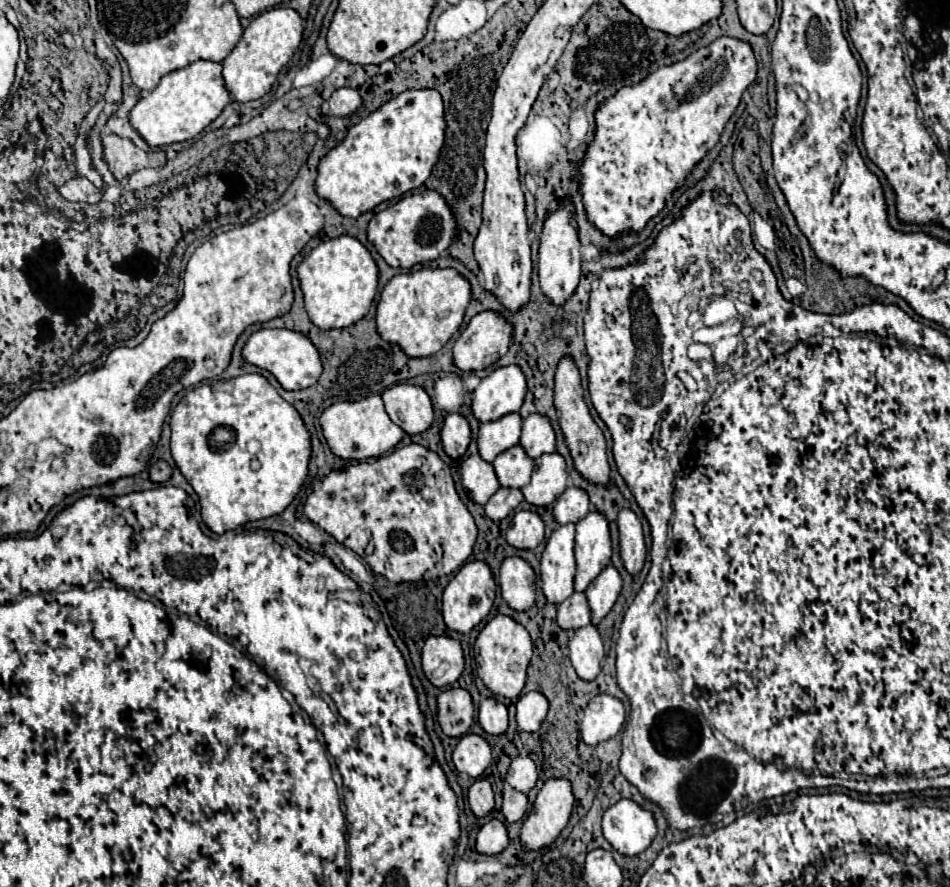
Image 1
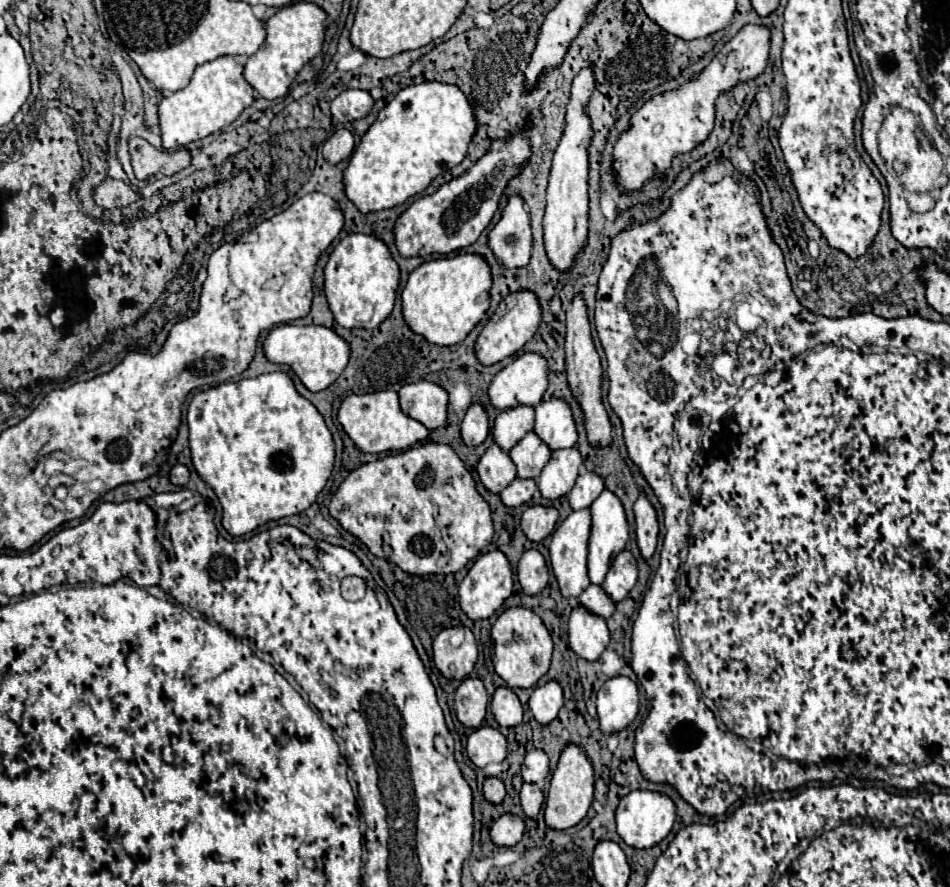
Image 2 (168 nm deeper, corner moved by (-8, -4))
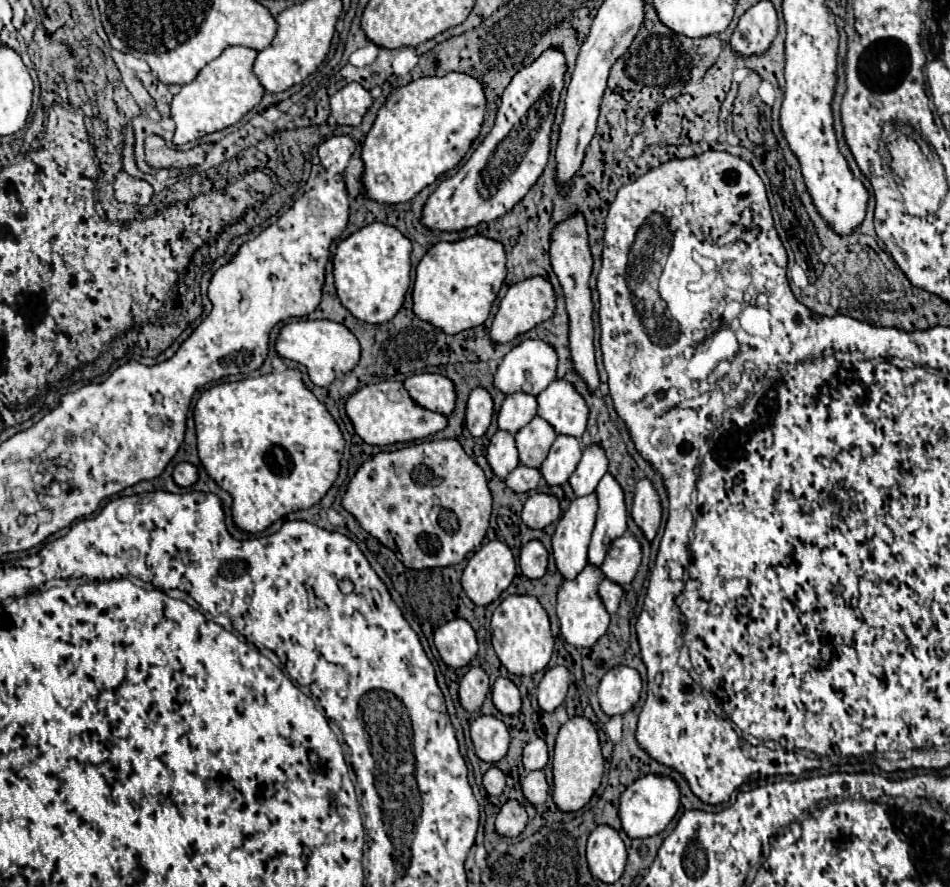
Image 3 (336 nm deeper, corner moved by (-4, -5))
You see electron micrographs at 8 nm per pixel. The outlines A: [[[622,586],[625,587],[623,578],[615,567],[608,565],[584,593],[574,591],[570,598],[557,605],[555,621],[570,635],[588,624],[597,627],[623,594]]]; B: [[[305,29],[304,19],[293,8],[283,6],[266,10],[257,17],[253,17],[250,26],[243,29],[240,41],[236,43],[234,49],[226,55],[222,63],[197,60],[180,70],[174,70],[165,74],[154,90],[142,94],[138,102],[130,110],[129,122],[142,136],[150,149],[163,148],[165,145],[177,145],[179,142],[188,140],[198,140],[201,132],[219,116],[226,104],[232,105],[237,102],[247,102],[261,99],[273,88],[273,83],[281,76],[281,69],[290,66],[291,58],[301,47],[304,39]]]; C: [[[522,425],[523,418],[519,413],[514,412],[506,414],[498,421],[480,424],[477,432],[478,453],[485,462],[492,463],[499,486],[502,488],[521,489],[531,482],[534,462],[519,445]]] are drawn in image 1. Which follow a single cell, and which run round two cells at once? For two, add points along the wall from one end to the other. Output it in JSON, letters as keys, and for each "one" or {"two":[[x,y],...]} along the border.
{"A":{"two":[[584,593],[588,608],[591,623]]},"B":{"two":[[221,63],[222,84],[234,103]]},"C":{"two":[[518,445],[512,445],[502,451],[493,462]]}}

